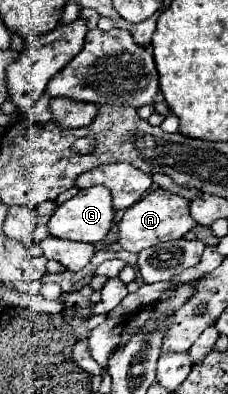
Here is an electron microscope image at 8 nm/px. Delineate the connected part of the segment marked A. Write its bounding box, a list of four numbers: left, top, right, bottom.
[119,188,197,252]

